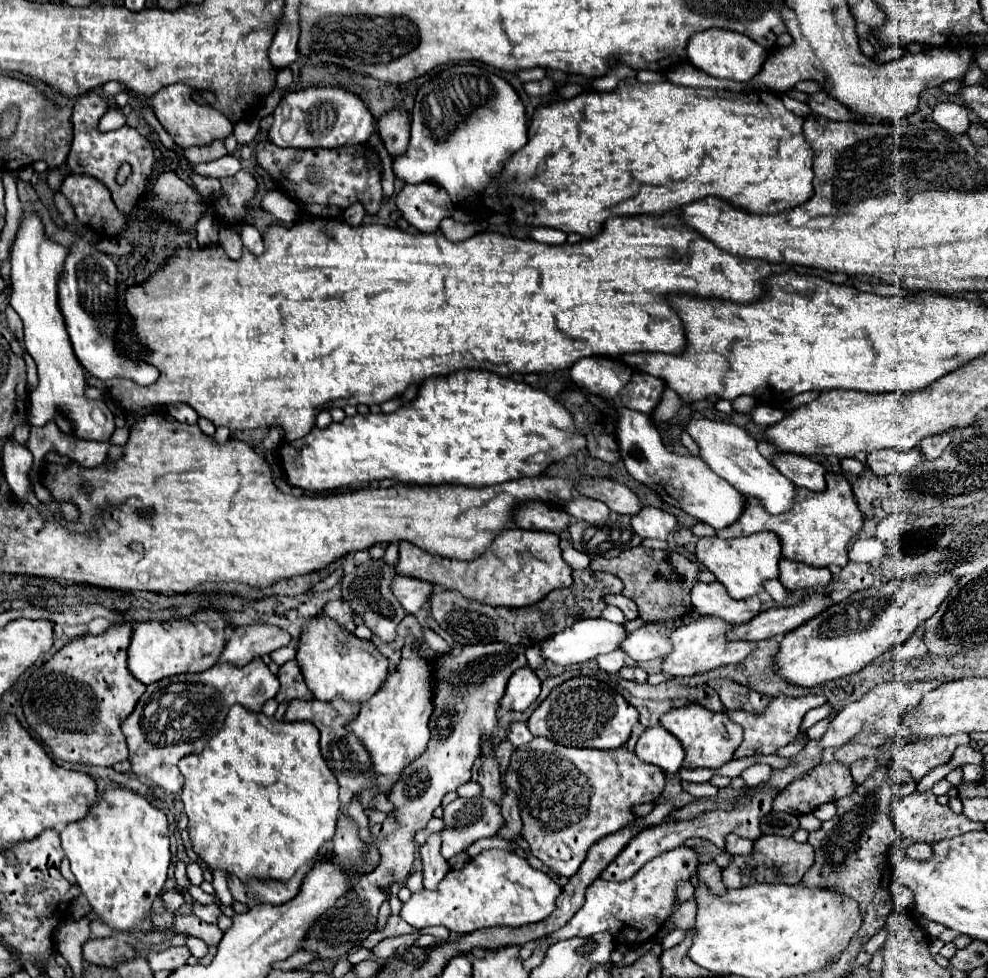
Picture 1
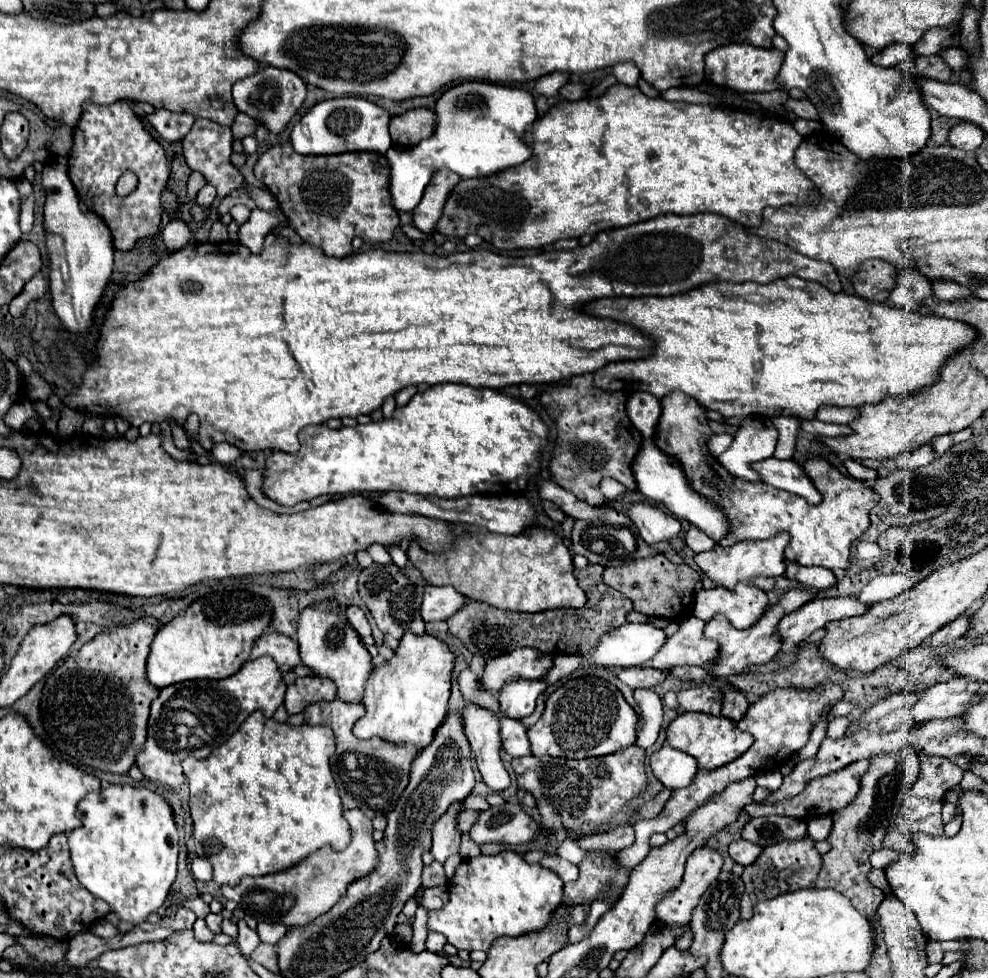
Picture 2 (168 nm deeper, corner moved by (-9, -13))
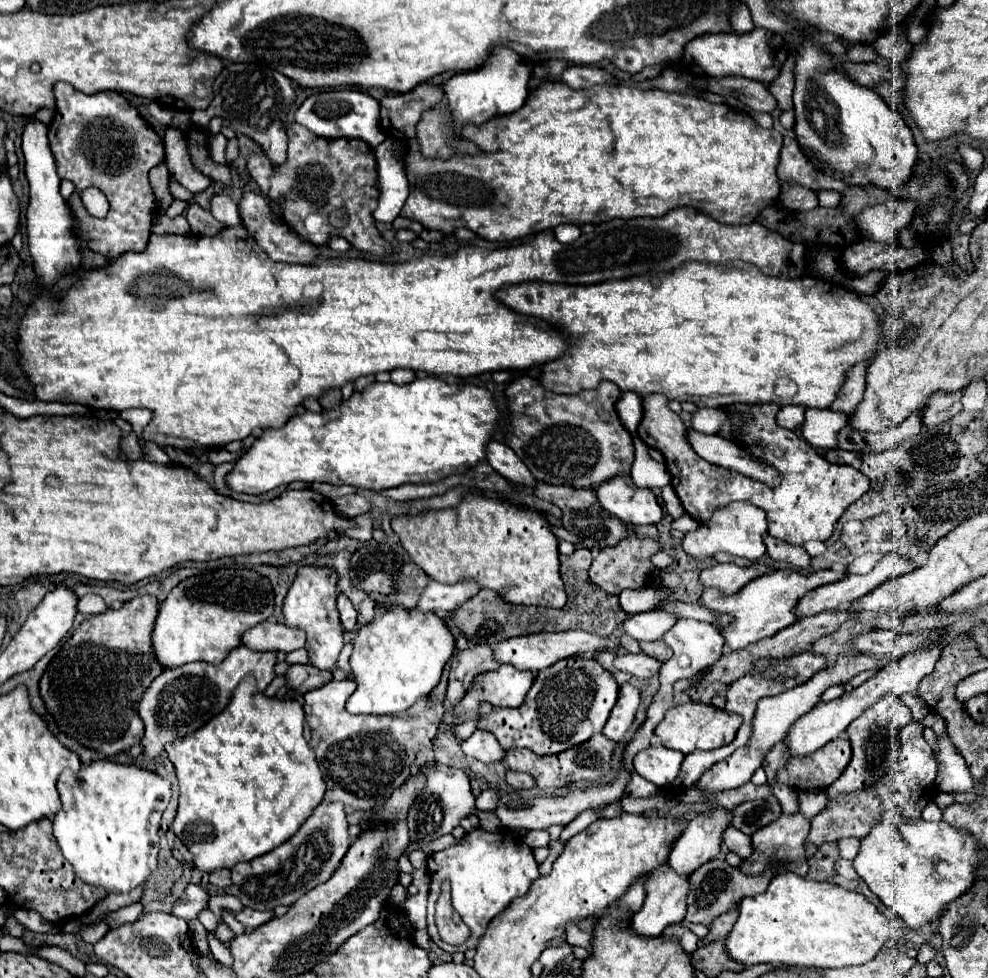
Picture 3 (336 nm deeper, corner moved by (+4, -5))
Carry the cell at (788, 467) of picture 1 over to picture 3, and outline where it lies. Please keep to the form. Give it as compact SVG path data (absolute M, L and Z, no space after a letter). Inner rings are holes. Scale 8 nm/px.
M688 428L686 432L686 440L688 444L692 446L692 450L708 460L710 464L716 464L716 466L724 466L724 468L730 468L734 472L740 472L740 474L746 474L750 478L756 478L756 480L762 480L766 484L772 484L772 480L778 476L778 472L774 468L768 468L768 466L762 466L762 464L756 464L752 460L752 456L748 456L744 450L740 450L736 444L732 444L730 440L724 440L722 436L718 434L702 434L702 432L696 432L692 428Z

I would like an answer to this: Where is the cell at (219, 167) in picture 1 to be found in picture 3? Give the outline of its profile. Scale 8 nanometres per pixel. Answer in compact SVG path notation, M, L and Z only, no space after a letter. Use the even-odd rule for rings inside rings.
M190 204L186 210L186 220L190 222L192 234L200 236L216 236L218 232L226 230L226 224L220 224L208 210L200 208L198 204Z

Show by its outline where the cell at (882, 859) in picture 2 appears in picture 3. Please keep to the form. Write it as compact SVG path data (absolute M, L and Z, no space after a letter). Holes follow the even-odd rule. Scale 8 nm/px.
M844 838L844 840L838 840L840 858L852 860L852 858L858 854L858 846L860 846L860 840L858 840L858 838Z

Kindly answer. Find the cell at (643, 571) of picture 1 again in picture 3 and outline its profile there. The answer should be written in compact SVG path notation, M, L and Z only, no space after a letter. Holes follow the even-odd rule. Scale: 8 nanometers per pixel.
M630 534L624 540L620 540L616 546L602 548L598 552L598 556L594 558L592 568L590 568L590 580L608 594L620 594L626 588L642 588L648 584L650 568L654 568L650 562L650 556L658 550L660 550L660 544L656 540Z

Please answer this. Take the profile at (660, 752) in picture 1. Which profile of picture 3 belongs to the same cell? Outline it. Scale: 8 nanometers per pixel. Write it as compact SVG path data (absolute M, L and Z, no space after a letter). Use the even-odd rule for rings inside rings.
M648 746L646 750L640 750L636 754L634 768L642 778L662 788L678 776L682 760L684 760L682 752L674 752L664 746Z

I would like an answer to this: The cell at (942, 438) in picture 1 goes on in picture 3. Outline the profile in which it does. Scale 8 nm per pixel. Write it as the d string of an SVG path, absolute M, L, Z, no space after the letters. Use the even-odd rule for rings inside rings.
M962 388L958 392L934 392L924 410L924 424L928 428L934 428L934 426L950 420L950 416L958 414L962 410L960 398L964 396L964 392L966 392L966 388Z

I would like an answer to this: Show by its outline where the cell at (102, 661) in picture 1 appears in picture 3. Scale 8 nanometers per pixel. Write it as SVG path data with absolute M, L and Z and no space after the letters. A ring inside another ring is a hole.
M136 596L124 602L118 610L108 608L102 614L84 620L76 632L62 644L60 652L52 658L50 668L40 680L40 694L48 712L58 720L60 728L82 746L100 752L102 756L114 756L138 744L144 736L144 722L138 716L138 704L142 694L166 668L156 660L152 648L152 630L158 616L158 600L154 596Z

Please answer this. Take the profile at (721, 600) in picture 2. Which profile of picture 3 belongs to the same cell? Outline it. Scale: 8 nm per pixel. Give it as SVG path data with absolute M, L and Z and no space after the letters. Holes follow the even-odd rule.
M754 562L748 568L740 568L736 564L714 564L700 572L700 580L706 588L714 586L722 590L724 594L734 594L756 576L762 576L768 572L770 572L770 566L760 564L760 562Z

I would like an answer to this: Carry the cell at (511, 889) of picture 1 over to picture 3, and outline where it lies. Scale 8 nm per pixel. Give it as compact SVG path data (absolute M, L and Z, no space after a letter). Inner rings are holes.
M476 828L464 834L462 840L458 840L454 846L430 854L428 858L428 874L430 874L430 892L427 903L427 930L436 946L440 946L444 952L466 952L468 948L476 948L480 938L484 936L488 922L500 914L510 900L516 896L522 896L528 892L528 886L540 876L538 862L534 860L532 848L528 848L516 832L508 830L508 842L506 842L506 830L500 832L486 832L484 828ZM444 880L452 882L452 904L460 918L468 924L472 930L472 936L462 946L452 946L442 942L435 924L435 905L440 894L440 884Z

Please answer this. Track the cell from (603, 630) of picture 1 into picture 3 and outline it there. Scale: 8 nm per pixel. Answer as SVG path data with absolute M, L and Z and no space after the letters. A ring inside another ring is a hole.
M648 610L648 612L640 612L630 616L628 620L624 620L624 634L636 638L636 640L658 640L666 634L666 630L670 630L676 622L680 620L678 614L672 614L668 610Z

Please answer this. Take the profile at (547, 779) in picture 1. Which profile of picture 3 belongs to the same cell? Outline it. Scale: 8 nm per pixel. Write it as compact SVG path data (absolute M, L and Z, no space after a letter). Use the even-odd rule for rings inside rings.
M594 734L590 740L574 746L574 748L568 748L566 752L560 752L560 754L554 754L554 756L538 756L530 750L506 750L506 764L510 770L520 770L520 772L528 772L536 778L536 786L538 788L552 788L552 790L558 790L558 788L566 788L570 782L576 782L576 780L602 780L608 772L610 772L610 758L612 758L612 750L614 750L616 742L612 740L606 740L602 734Z

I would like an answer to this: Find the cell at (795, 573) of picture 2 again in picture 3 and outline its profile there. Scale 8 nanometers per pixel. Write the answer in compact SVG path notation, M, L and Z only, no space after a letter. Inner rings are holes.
M764 534L764 544L766 544L766 552L770 558L780 560L780 562L788 562L794 568L806 568L810 562L810 556L806 554L806 550L802 546L788 544L788 542L768 536L768 534Z

